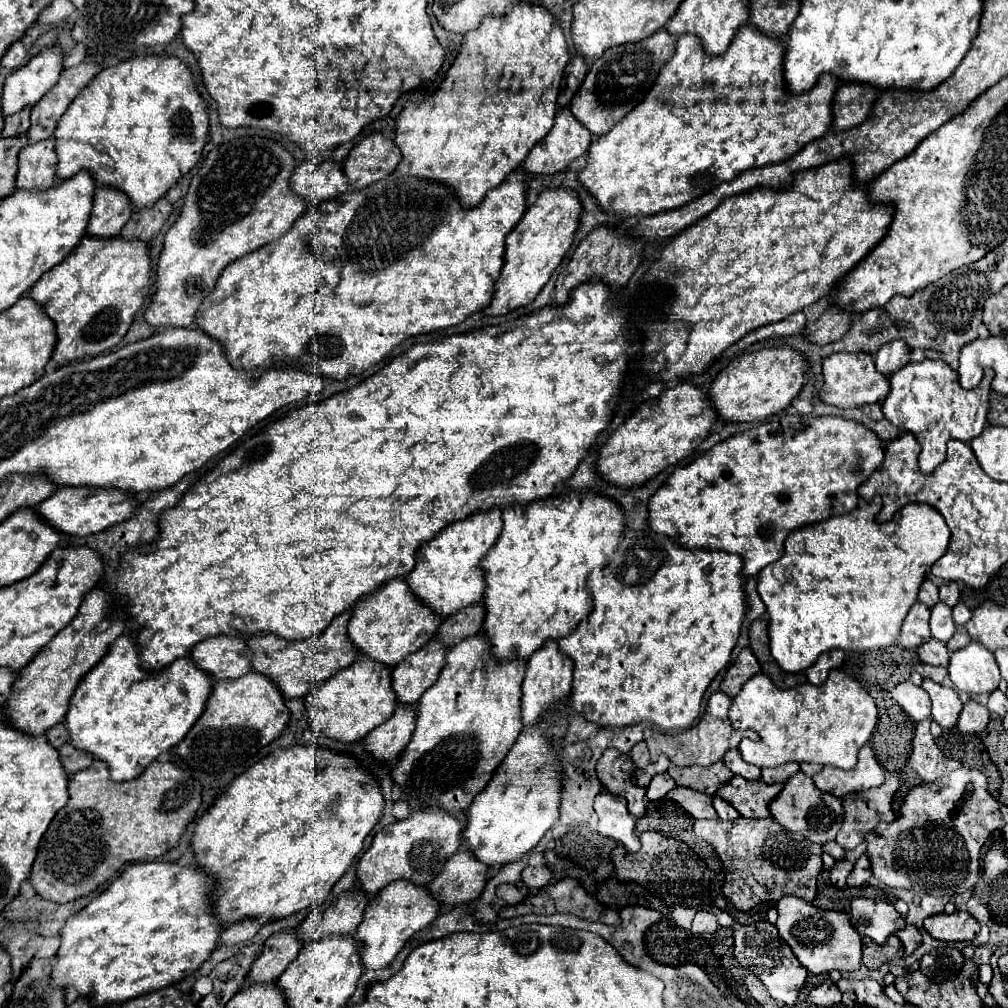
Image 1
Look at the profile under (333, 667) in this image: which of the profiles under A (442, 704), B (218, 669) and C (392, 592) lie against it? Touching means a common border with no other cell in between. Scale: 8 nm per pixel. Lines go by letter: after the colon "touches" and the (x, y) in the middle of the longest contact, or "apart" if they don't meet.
A: apart
B: touches (248, 653)
C: touches (349, 637)

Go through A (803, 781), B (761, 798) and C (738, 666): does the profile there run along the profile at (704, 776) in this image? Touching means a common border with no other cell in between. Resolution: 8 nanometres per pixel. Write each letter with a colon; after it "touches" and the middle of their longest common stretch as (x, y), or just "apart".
A: apart
B: touches (723, 784)
C: apart

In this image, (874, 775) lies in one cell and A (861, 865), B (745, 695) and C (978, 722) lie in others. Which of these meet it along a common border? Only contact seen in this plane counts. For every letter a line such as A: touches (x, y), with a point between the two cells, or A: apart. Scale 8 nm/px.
A: apart
B: touches (844, 768)
C: apart

